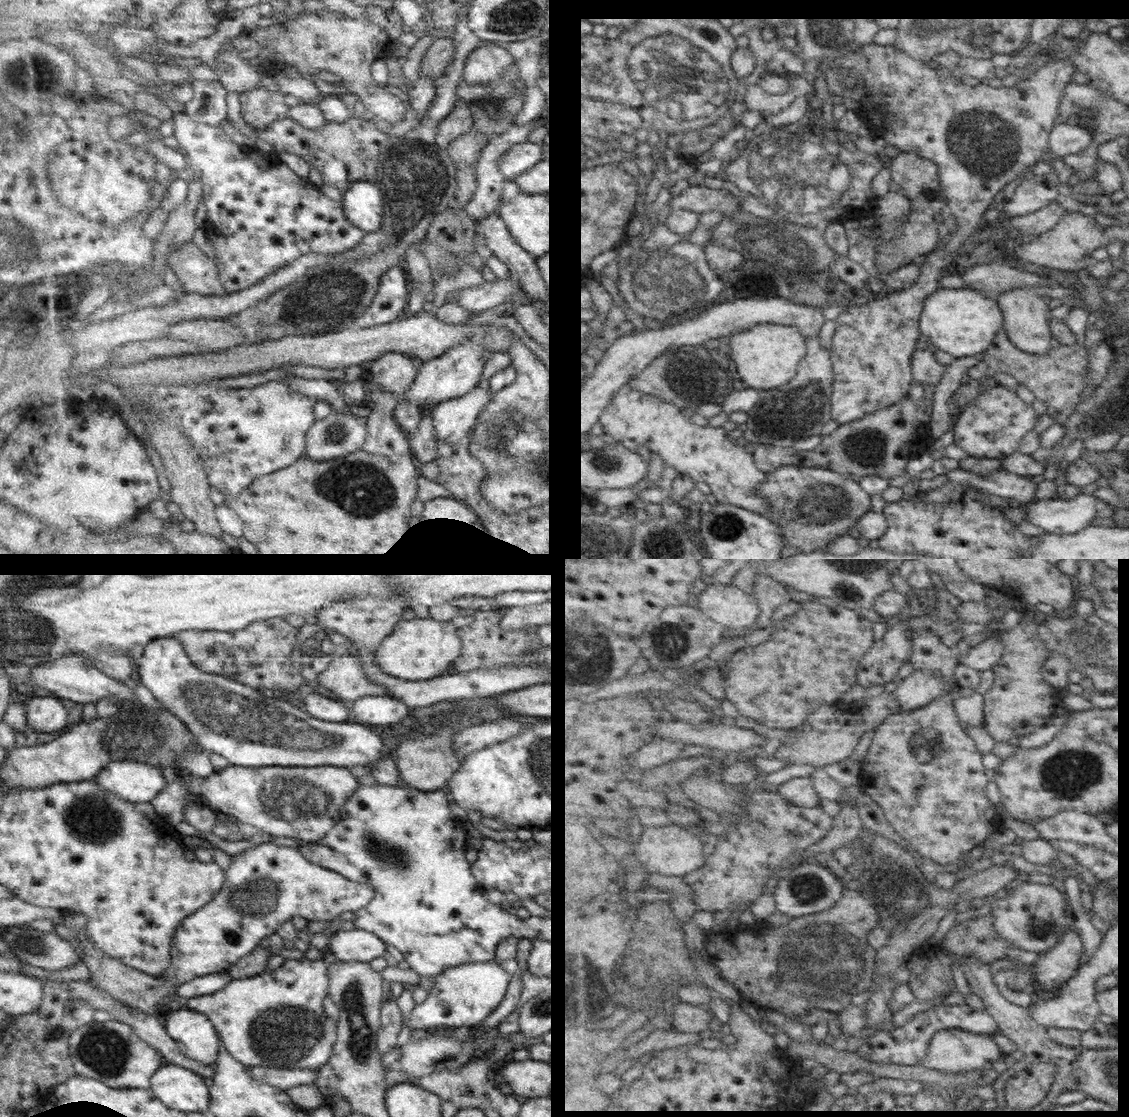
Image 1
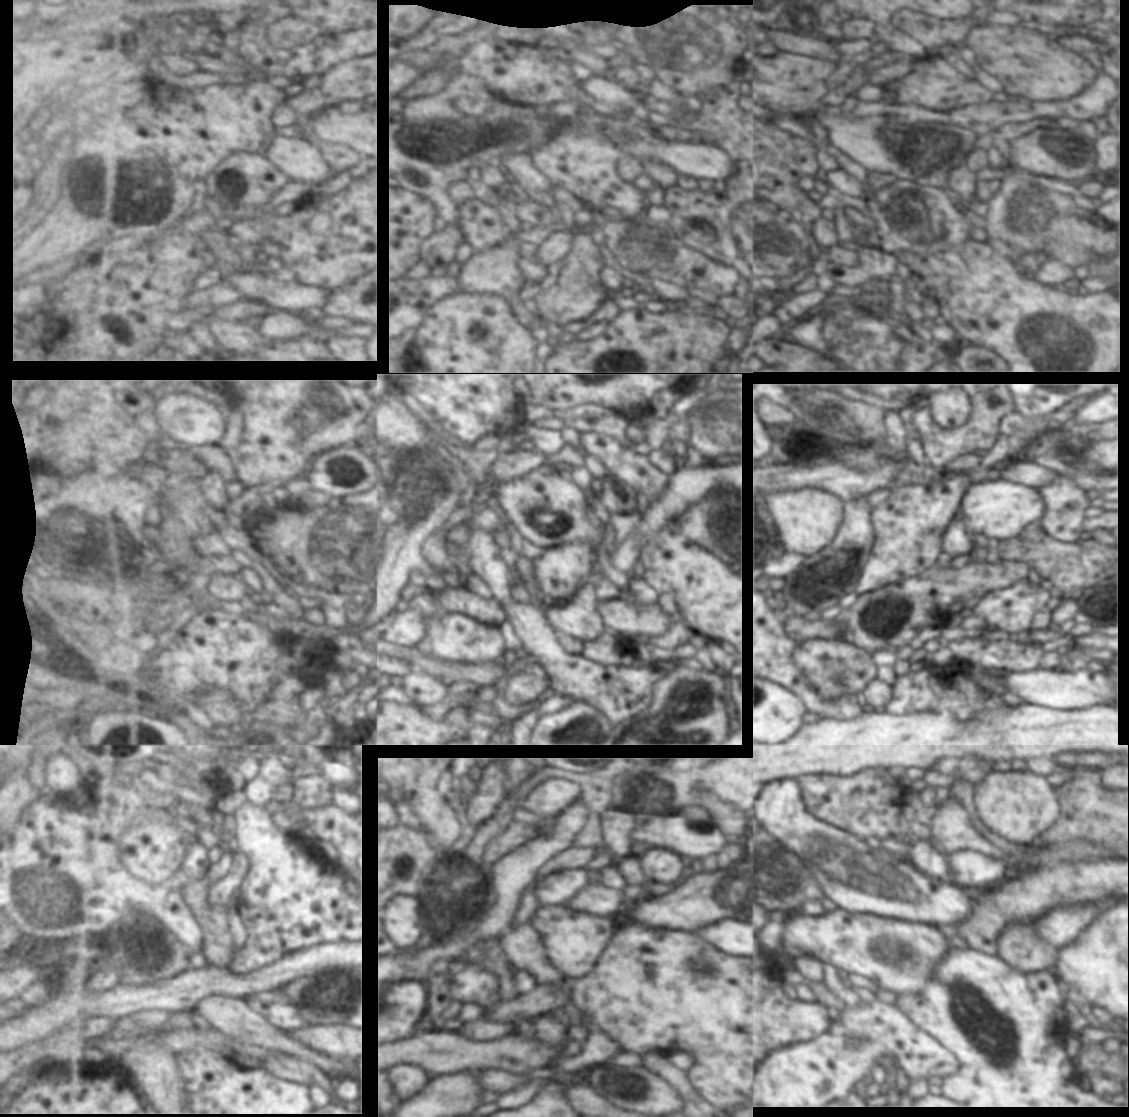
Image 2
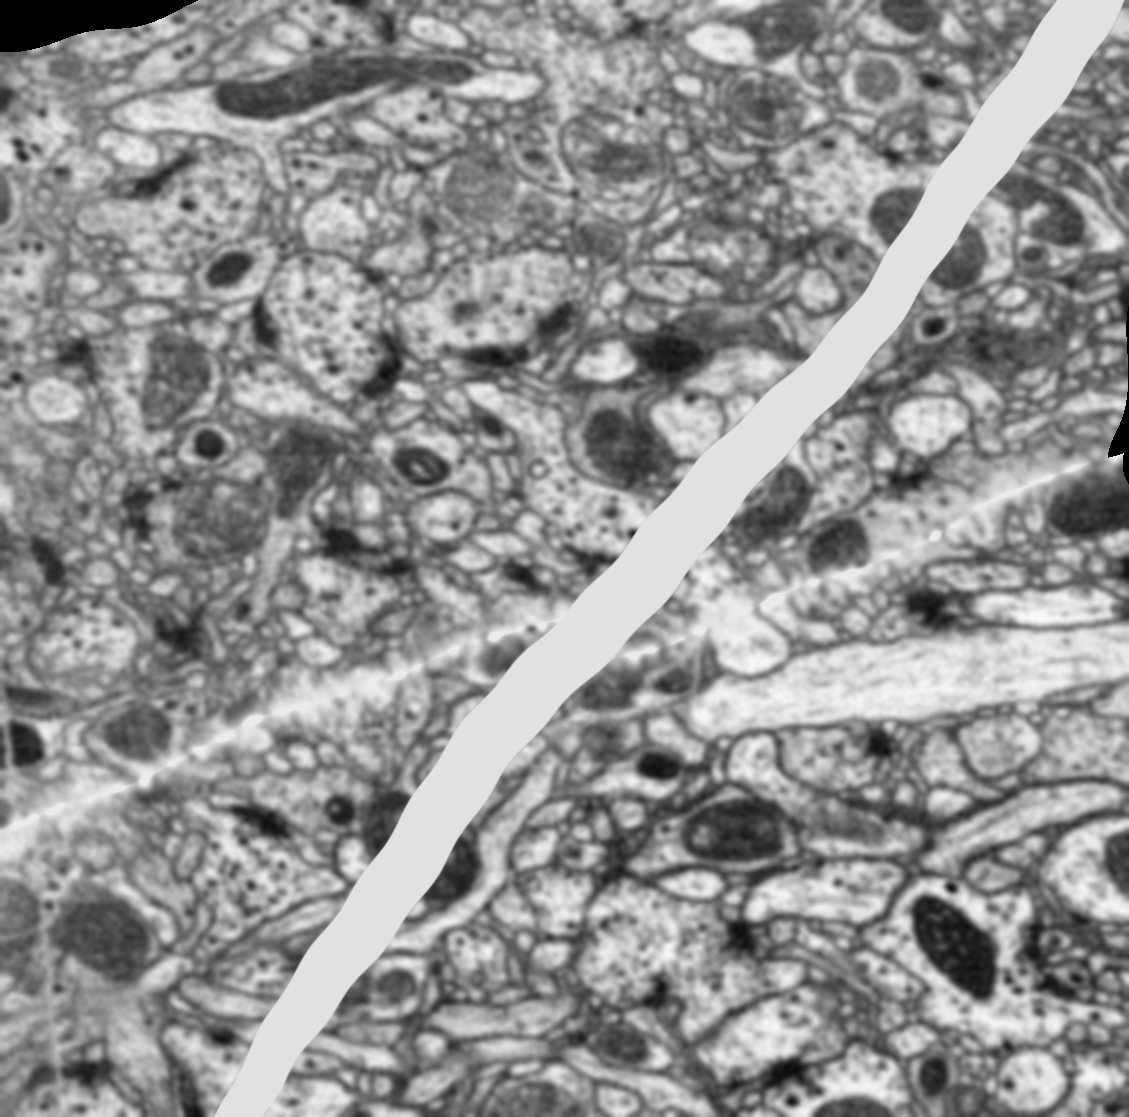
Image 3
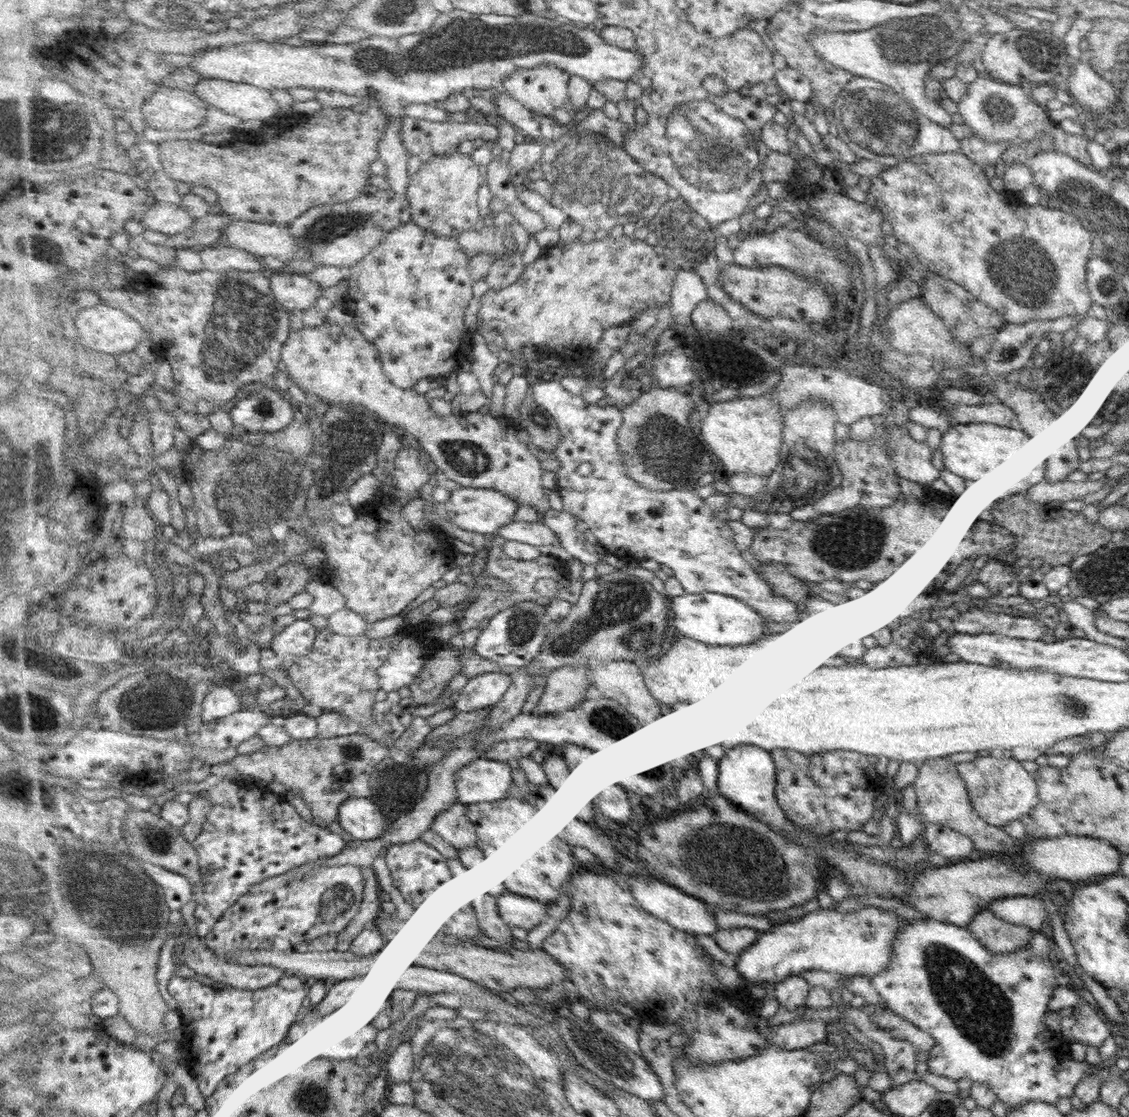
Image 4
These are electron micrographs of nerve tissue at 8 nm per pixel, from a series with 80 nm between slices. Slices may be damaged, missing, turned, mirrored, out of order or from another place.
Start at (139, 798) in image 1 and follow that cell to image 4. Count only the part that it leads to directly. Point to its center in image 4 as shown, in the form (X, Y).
(685, 913)

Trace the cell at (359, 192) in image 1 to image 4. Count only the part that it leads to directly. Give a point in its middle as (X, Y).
(360, 816)

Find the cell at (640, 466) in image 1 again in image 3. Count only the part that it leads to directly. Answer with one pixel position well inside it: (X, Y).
(505, 543)

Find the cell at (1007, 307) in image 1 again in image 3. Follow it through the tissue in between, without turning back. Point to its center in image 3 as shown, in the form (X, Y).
(987, 398)

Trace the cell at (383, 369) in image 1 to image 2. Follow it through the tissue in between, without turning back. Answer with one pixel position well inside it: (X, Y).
(410, 1080)

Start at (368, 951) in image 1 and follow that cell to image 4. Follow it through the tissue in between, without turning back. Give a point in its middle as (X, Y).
(910, 1099)

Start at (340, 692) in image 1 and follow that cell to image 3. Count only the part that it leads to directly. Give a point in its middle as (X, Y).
(942, 762)

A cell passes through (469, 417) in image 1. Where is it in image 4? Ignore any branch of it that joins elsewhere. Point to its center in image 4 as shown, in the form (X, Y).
(401, 1068)

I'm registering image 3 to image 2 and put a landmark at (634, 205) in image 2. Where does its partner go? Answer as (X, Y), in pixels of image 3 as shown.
(464, 141)

